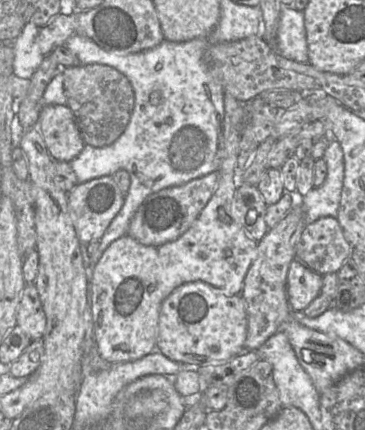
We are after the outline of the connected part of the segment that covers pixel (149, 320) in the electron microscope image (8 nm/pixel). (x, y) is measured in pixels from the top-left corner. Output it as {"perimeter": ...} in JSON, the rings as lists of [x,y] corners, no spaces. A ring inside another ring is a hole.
{"perimeter":[[[224,93],[223,158],[216,189],[195,222],[178,239],[160,246],[146,246],[128,234],[113,241],[94,267],[91,296],[94,339],[100,357],[108,363],[130,362],[143,358],[157,348],[159,312],[162,302],[182,284],[203,281],[227,296],[240,295],[245,276],[257,256],[258,242],[230,217],[235,190],[239,185],[237,156],[240,142],[239,124],[243,105]]]}

